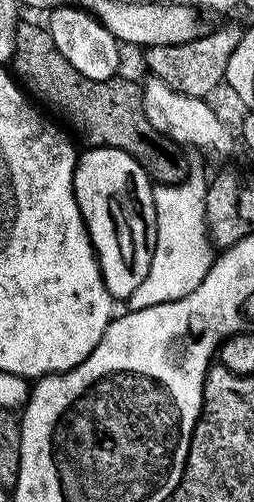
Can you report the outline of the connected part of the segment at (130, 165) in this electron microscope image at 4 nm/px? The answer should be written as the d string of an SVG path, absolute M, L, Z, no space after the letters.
M89 147L78 156L73 180L75 199L97 252L103 283L114 299L130 297L151 271L157 234L153 186L143 167L127 151Z

